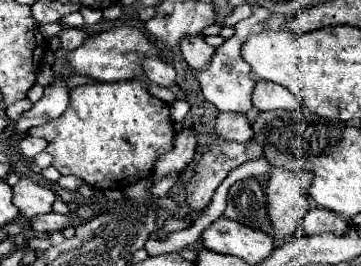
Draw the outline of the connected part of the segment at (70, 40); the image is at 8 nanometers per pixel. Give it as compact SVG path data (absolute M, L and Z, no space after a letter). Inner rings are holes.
M70 27L70 29L62 31L58 37L60 37L60 43L62 43L62 49L72 51L72 49L76 49L84 43L84 37L88 37L88 31L78 29L78 27Z

